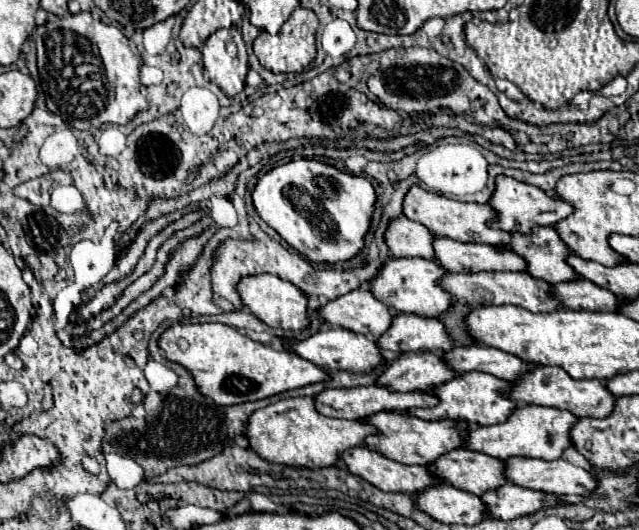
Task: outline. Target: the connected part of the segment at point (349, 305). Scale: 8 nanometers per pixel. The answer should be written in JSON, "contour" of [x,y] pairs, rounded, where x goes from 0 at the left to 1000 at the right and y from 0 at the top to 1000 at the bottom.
{"contour":[[[574,542],[556,545],[502,579],[502,598],[515,613],[531,613],[574,636],[596,636],[612,617],[612,583],[584,560]]]}

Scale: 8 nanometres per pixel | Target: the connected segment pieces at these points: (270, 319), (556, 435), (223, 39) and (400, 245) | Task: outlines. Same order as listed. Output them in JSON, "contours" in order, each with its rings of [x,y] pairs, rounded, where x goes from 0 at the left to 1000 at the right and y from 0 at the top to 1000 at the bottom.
{"contours":[[[[430,519],[383,523],[380,530],[374,530],[374,553],[383,579],[421,617],[437,617],[437,621],[452,621],[452,625],[477,625],[484,617],[480,560],[474,557],[471,545],[465,545],[452,530],[443,530]]],[[[815,764],[806,779],[800,779],[800,787],[790,798],[781,802],[765,802],[765,806],[746,806],[743,817],[737,817],[737,840],[731,840],[731,847],[750,847],[753,855],[762,855],[768,862],[840,862],[840,866],[875,866],[881,858],[884,847],[897,843],[894,832],[894,806],[906,794],[906,787],[900,787],[894,775],[884,772],[869,772],[869,768],[844,768],[844,764]]],[[[343,55],[321,77],[315,100],[327,149],[343,160],[355,183],[374,179],[383,164],[383,142],[390,134],[387,92],[374,55]]],[[[631,409],[612,417],[603,455],[612,470],[615,485],[659,485],[659,489],[681,489],[678,455],[681,443],[659,421]]]]}

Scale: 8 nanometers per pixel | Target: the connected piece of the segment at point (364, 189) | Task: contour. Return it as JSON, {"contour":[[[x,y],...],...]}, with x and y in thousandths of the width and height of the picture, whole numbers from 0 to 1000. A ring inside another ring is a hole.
{"contour":[[[468,300],[412,330],[396,360],[405,409],[459,470],[490,496],[537,496],[571,466],[571,443],[587,398],[587,357],[577,338],[537,326],[493,300]]]}

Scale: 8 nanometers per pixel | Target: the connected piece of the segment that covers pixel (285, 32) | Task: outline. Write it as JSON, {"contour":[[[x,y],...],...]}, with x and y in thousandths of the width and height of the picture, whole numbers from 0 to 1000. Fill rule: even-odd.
{"contour":[[[465,13],[455,25],[452,40],[440,51],[440,58],[433,66],[421,66],[421,62],[408,58],[405,70],[396,77],[396,96],[405,111],[405,119],[424,138],[468,138],[496,104],[496,92],[493,92],[493,58],[496,58],[496,51],[499,51],[496,28],[480,13]]]}

